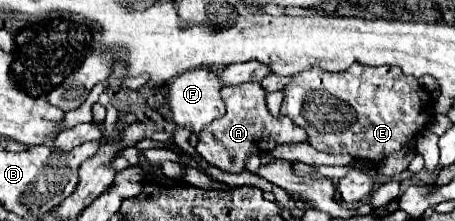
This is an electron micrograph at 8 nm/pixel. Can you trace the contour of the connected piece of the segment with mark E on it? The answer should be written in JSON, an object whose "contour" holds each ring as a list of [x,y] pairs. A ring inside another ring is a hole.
{"contour":[[[351,64],[345,72],[325,72],[323,68],[307,68],[291,78],[285,86],[281,114],[287,114],[297,126],[307,130],[309,144],[327,154],[349,154],[355,162],[379,164],[387,156],[403,150],[427,126],[433,114],[431,94],[419,86],[415,76],[407,76],[397,66],[365,66]]]}

